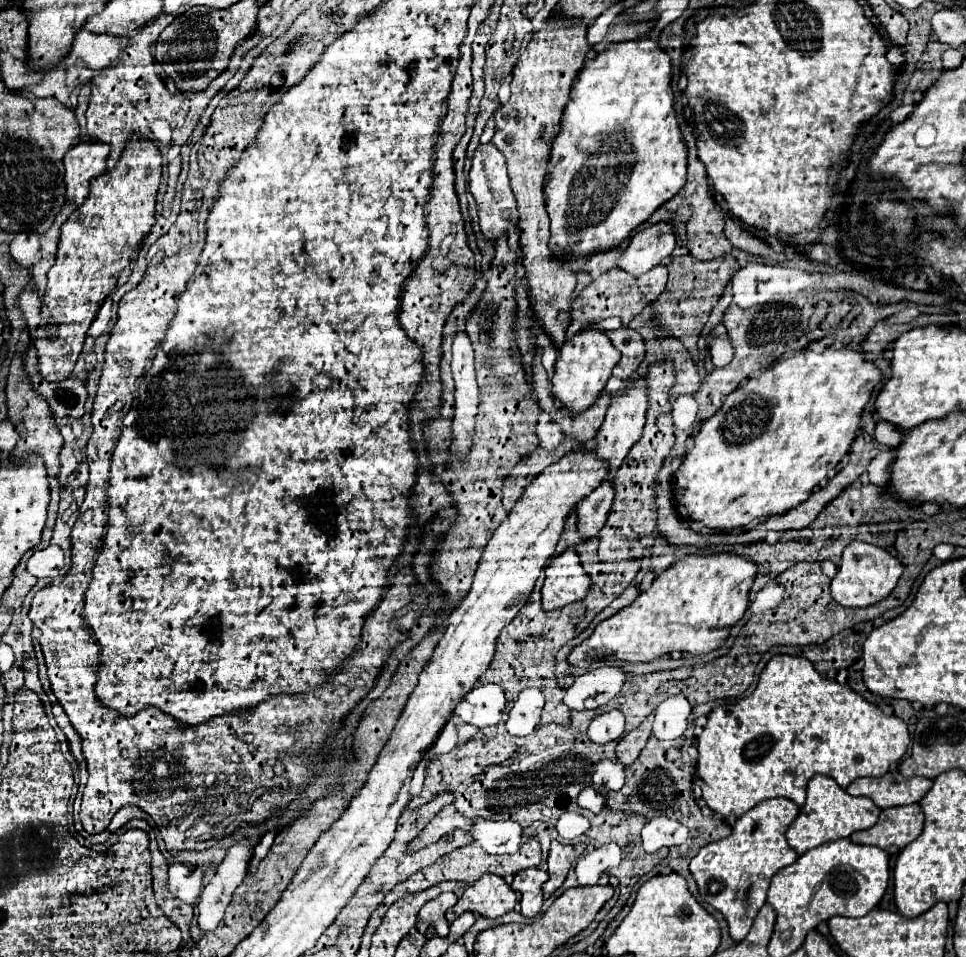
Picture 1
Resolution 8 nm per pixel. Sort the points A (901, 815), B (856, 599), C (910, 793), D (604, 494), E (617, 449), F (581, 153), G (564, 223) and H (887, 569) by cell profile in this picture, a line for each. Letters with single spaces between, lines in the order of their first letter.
A
B H
C
D
E
F G

